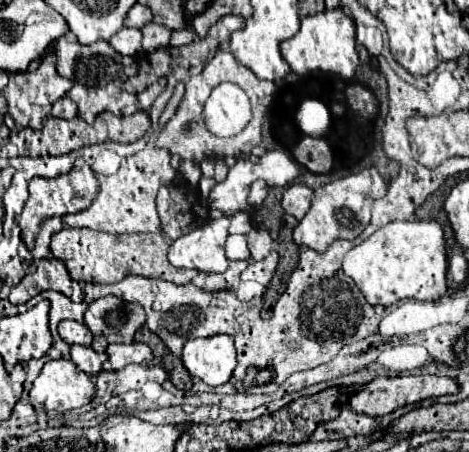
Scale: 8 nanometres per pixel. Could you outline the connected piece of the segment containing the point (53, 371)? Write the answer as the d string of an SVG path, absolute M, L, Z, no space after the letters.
M57 359L43 365L29 391L29 401L37 411L41 407L45 411L69 411L87 405L93 393L95 385L85 373L73 367L73 361Z

